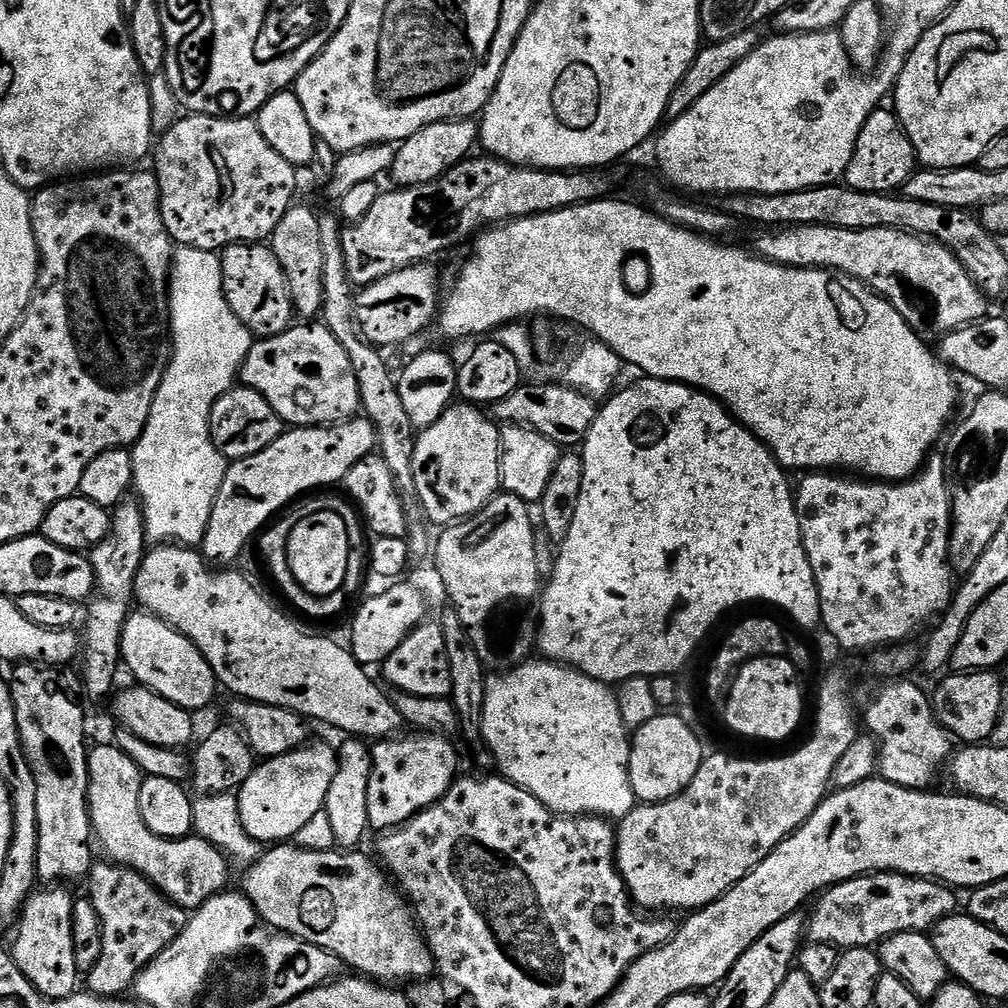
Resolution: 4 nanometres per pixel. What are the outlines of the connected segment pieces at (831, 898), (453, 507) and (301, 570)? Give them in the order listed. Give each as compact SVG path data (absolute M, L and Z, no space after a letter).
M869 872L867 876L833 884L815 901L816 909L806 920L806 936L811 943L847 950L872 948L880 941L903 932L927 933L942 917L957 911L955 895L957 893L949 885L925 880L922 876Z
M456 402L448 407L443 414L438 418L438 422L434 422L434 426L423 429L415 437L415 444L413 446L413 474L414 483L417 487L416 500L418 504L424 507L424 512L433 520L434 523L440 524L439 526L447 526L449 524L455 524L457 522L467 521L468 517L478 514L485 508L491 500L498 495L501 491L500 486L500 428L498 427L497 421L489 418L487 415L484 416L479 407L474 404L467 402Z
M312 512L309 516L301 515L292 526L292 533L288 539L288 561L294 578L310 594L332 598L336 591L344 584L348 576L348 563L352 560L352 536L348 533L348 524L336 512Z

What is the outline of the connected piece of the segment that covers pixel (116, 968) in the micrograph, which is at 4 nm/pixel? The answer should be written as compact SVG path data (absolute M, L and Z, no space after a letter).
M112 862L103 863L93 863L86 880L87 899L98 910L102 922L102 954L94 970L86 974L86 988L94 996L120 998L135 985L136 975L182 934L189 913L158 891L141 872Z

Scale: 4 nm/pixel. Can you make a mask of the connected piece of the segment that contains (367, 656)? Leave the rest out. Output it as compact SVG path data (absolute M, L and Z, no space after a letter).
M396 582L385 587L388 588L385 592L370 597L357 610L356 617L352 620L350 651L361 666L383 665L384 661L390 658L390 654L398 650L398 646L408 637L409 632L425 623L423 594L404 583Z

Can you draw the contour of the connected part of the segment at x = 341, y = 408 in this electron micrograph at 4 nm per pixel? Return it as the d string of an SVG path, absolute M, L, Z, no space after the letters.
M296 322L282 334L257 339L246 354L238 380L243 387L258 390L292 428L342 424L362 408L358 378L350 358L323 322Z

